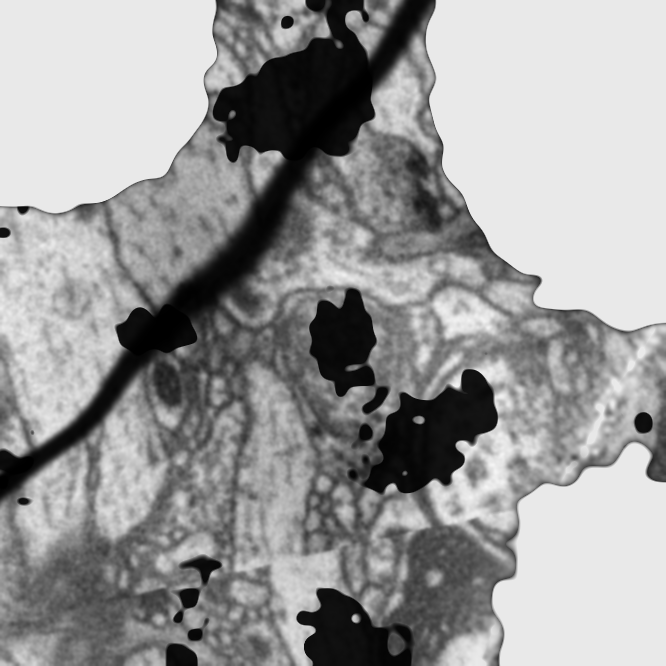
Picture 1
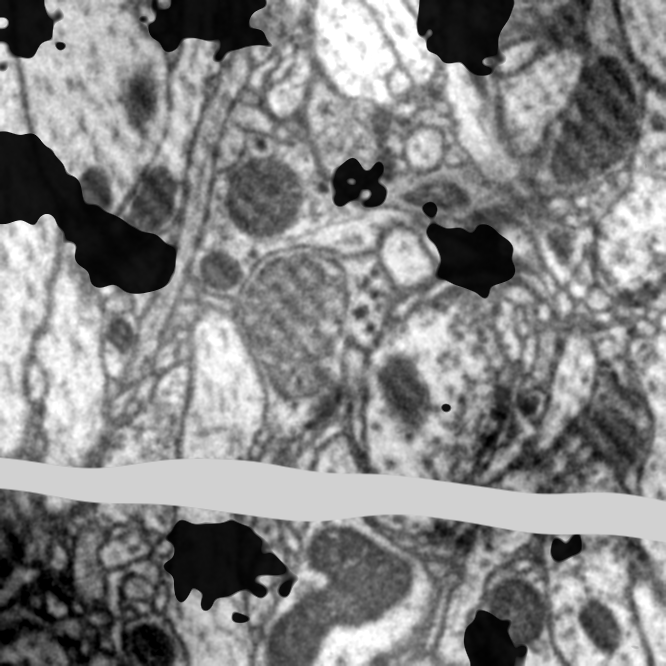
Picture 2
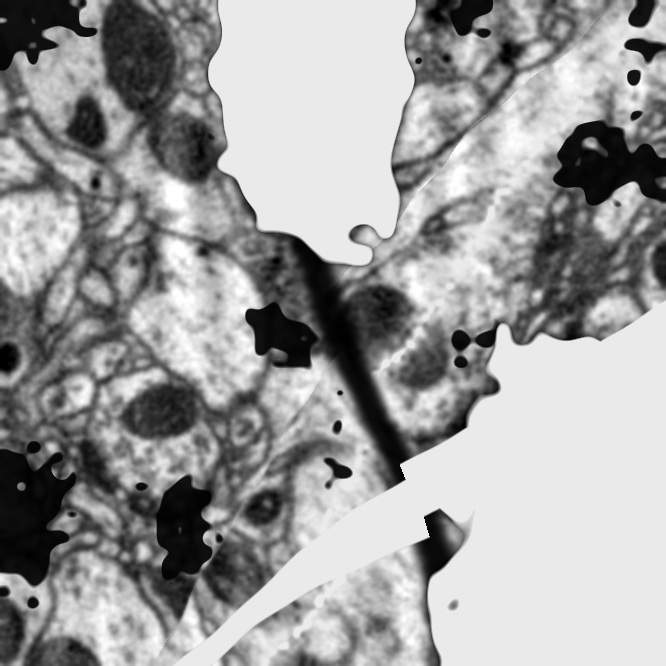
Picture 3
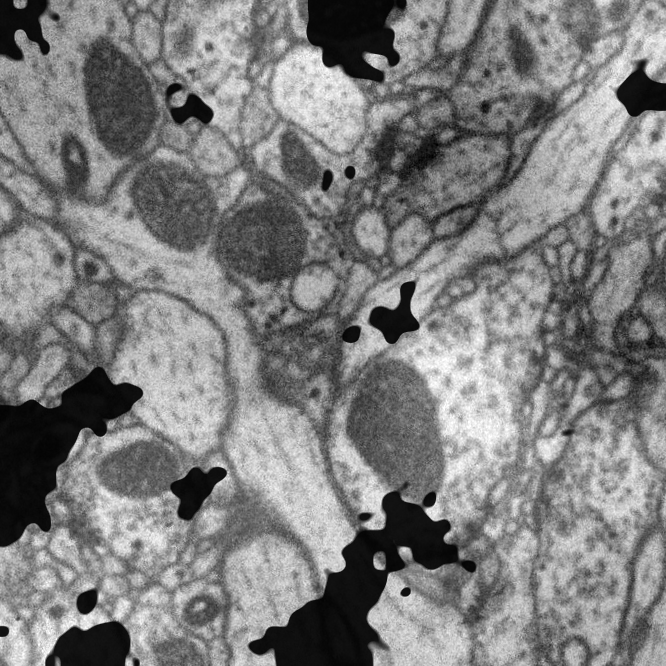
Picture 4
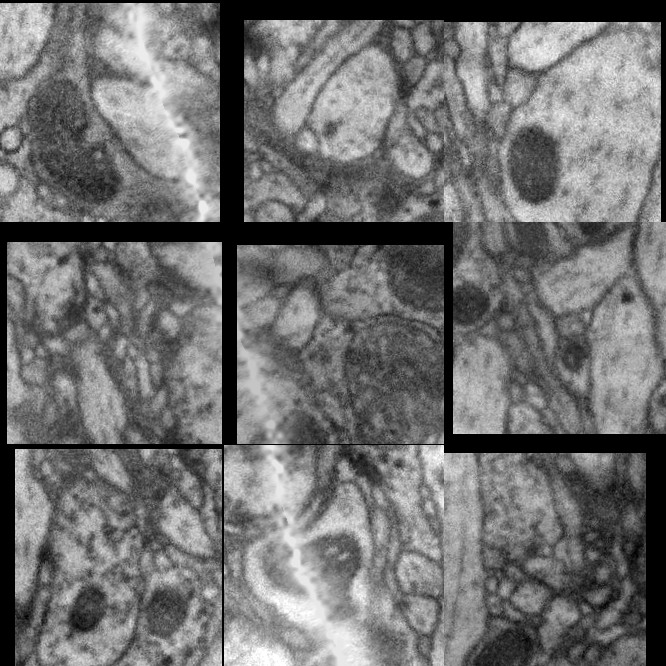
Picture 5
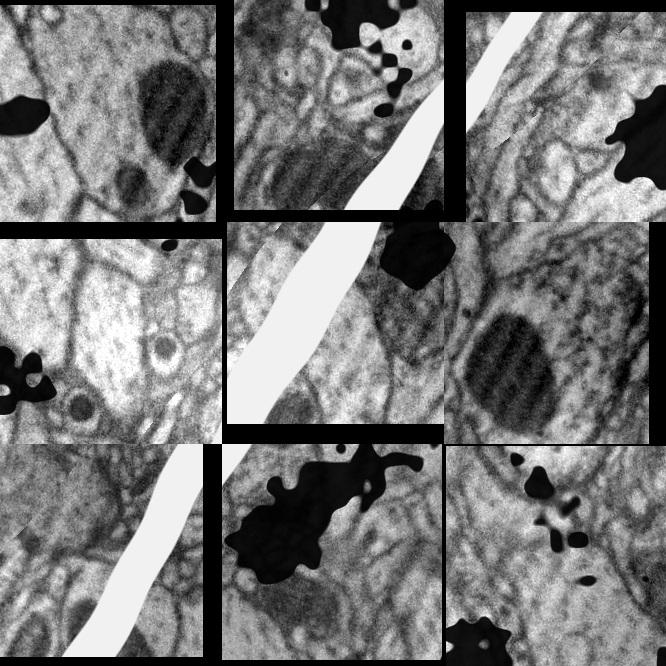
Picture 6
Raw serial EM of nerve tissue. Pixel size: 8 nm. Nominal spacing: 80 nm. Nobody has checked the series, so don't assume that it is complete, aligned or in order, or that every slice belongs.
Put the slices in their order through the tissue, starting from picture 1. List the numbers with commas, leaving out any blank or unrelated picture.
1, 2, 5, 6, 3, 4

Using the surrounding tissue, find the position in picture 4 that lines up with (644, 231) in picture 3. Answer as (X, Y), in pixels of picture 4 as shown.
(628, 348)

